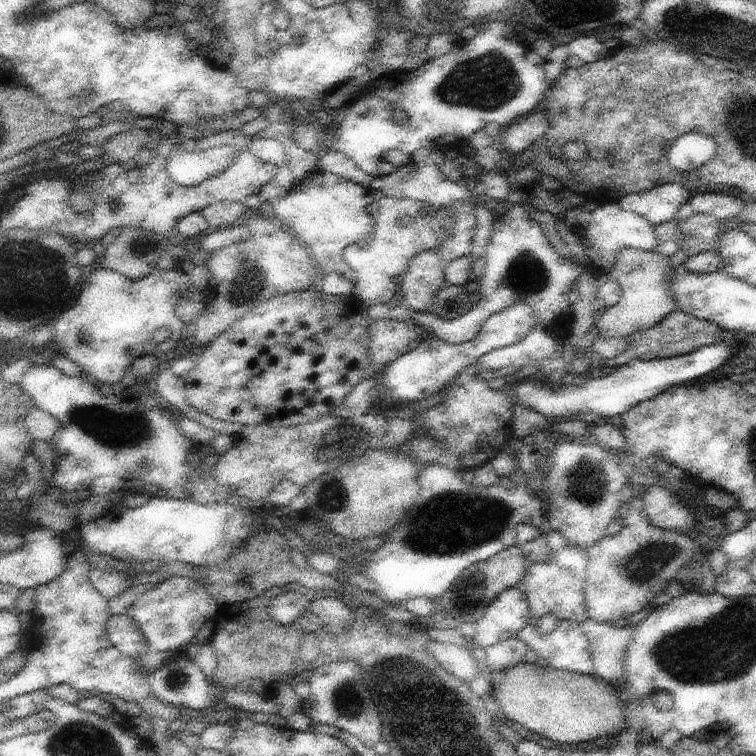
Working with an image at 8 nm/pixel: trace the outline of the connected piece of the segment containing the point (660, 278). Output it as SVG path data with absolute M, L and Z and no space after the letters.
M622 247L616 252L609 277L620 285L622 298L618 304L607 308L597 317L595 326L598 336L603 339L628 337L658 324L678 309L671 293L672 271L670 257L658 252L630 247Z

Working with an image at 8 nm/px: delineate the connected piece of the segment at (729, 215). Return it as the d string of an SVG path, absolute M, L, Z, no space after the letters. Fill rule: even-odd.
M722 189L716 190L716 192L704 192L703 194L694 192L689 203L696 213L715 216L727 224L736 222L738 214L746 206L742 198L722 193Z

